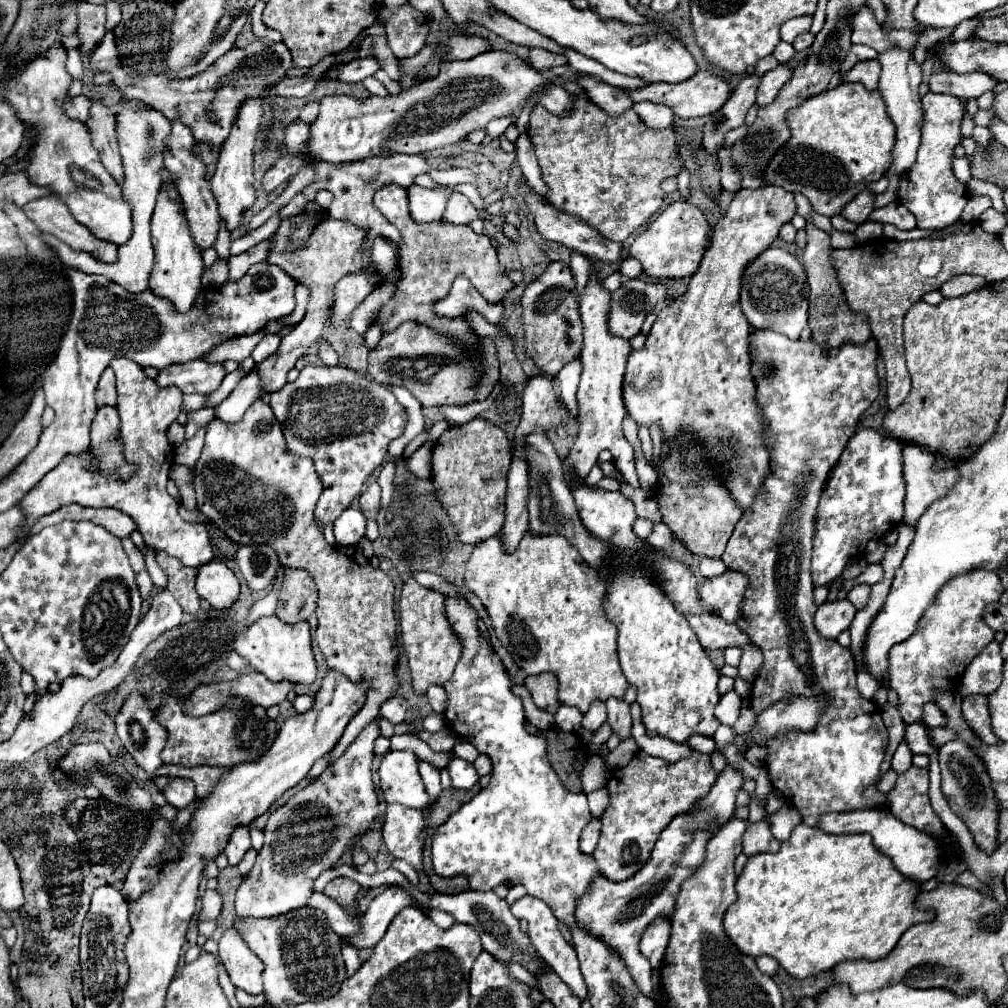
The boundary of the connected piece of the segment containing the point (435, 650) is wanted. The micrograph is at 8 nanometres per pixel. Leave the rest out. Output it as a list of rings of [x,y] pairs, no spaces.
[[[407,580],[401,592],[401,632],[403,648],[409,658],[413,686],[417,692],[425,692],[431,684],[443,684],[451,678],[455,664],[461,656],[461,642],[449,628],[445,618],[445,598],[435,590],[427,590],[417,580]]]

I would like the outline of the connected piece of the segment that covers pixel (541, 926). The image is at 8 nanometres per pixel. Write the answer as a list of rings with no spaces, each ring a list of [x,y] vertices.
[[[523,896],[519,902],[515,902],[511,906],[511,912],[521,920],[527,920],[529,922],[529,938],[531,938],[531,944],[535,946],[537,954],[559,974],[559,978],[563,982],[567,982],[567,986],[573,990],[573,994],[583,1002],[587,1000],[587,984],[583,982],[583,976],[581,976],[581,970],[579,970],[579,962],[577,962],[577,954],[573,950],[571,944],[567,944],[567,940],[561,936],[559,932],[559,926],[557,926],[557,918],[553,916],[553,912],[547,908],[547,904],[543,900],[537,900],[537,898],[531,898],[531,896]]]

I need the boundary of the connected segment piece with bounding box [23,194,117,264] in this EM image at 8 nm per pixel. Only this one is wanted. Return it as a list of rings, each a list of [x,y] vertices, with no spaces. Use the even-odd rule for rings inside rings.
[[[55,194],[29,202],[27,206],[23,206],[23,212],[27,214],[29,220],[37,224],[41,232],[55,234],[71,248],[83,250],[101,262],[109,262],[109,264],[115,262],[117,258],[115,244],[93,238],[87,228],[83,228],[79,222],[71,218],[67,206]]]

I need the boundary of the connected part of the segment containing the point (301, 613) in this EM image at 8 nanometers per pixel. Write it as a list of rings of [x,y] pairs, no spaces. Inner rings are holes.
[[[283,570],[283,584],[279,590],[277,616],[283,622],[301,622],[307,620],[317,608],[317,590],[313,578],[307,570]]]

